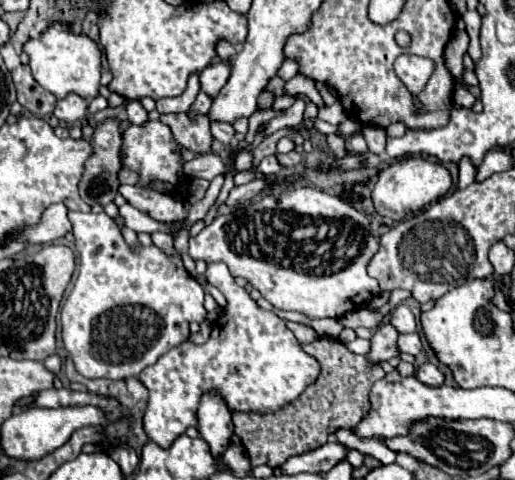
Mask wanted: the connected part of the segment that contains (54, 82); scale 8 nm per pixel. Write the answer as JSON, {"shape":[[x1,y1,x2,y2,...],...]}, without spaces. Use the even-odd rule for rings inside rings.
{"shape":[[52,24,40,38,24,44,24,52,30,56,30,68,38,84,52,92,56,98,66,98,68,94,78,94,86,100,98,96,100,88,100,50,84,34,74,36,70,28,62,24]]}

